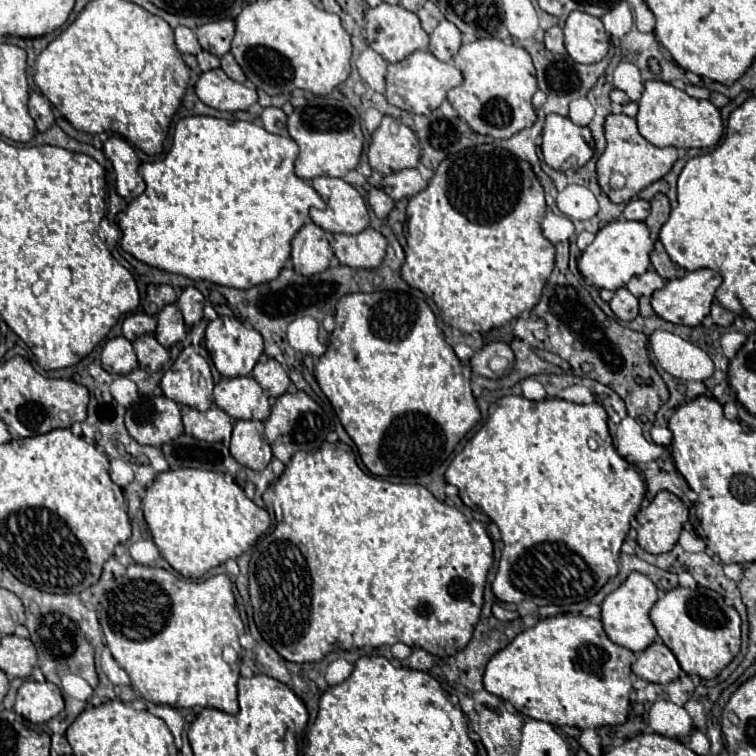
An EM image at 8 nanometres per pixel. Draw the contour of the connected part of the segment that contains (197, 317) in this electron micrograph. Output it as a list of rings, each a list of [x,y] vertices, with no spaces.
[[[188,286],[188,288],[180,294],[176,306],[182,310],[182,316],[184,316],[186,326],[188,326],[188,328],[190,328],[190,326],[196,326],[196,324],[202,320],[204,296],[202,296],[194,286]]]

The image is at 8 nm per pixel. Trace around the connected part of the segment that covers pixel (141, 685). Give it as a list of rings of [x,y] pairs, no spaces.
[[[130,564],[126,576],[118,588],[108,596],[108,604],[102,612],[102,630],[106,634],[106,646],[114,660],[130,676],[132,688],[152,704],[168,704],[172,708],[216,708],[228,714],[238,712],[236,682],[240,678],[240,662],[226,664],[222,650],[226,646],[242,650],[238,644],[244,624],[240,620],[236,600],[232,594],[232,582],[226,574],[212,576],[202,582],[178,578],[162,568],[150,568],[142,564]]]

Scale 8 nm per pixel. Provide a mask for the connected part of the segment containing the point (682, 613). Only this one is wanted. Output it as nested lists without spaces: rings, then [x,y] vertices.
[[[678,586],[658,598],[650,610],[650,620],[662,642],[674,650],[674,656],[686,674],[716,678],[740,652],[740,614],[714,590]]]

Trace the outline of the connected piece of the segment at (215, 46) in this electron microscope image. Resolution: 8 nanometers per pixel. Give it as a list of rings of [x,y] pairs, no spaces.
[[[220,20],[220,22],[210,22],[202,24],[196,34],[198,42],[206,52],[212,52],[214,56],[222,58],[230,50],[230,42],[234,38],[234,22],[232,20]]]

